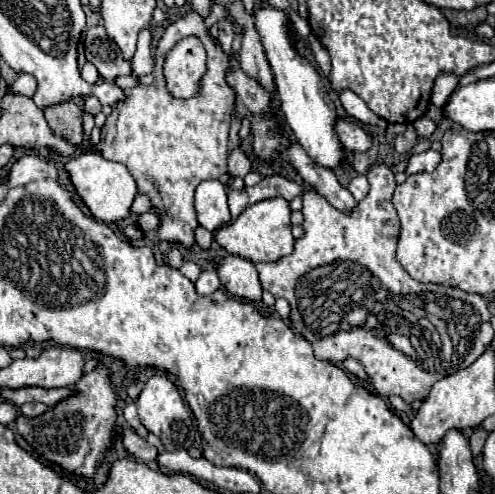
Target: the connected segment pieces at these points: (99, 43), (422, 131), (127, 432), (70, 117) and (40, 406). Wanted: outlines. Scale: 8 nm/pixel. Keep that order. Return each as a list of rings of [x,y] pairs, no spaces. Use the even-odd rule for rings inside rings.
[[[102,25],[88,29],[84,37],[84,49],[86,59],[96,65],[98,73],[106,81],[116,79],[120,75],[132,75],[132,63],[122,57],[118,45],[108,37]]]
[[[426,117],[416,119],[416,121],[412,123],[412,127],[416,129],[418,137],[432,137],[432,133],[436,131],[436,125],[434,125],[430,119],[426,119]]]
[[[124,429],[124,431],[122,431],[122,445],[124,445],[134,457],[138,457],[138,459],[142,459],[142,461],[146,461],[146,463],[156,461],[156,457],[158,457],[158,449],[152,447],[152,445],[148,445],[146,439],[138,437],[132,429]]]
[[[72,101],[60,103],[60,105],[52,105],[48,109],[44,109],[46,121],[50,125],[50,129],[60,135],[66,137],[70,143],[80,145],[82,143],[82,111],[78,105],[74,105]]]
[[[24,403],[20,409],[22,409],[22,415],[24,415],[24,417],[38,417],[38,415],[42,415],[48,407],[46,407],[44,403]]]

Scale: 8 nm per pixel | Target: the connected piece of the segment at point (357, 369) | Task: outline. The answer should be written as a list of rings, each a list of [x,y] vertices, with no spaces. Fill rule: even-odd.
[[[346,357],[344,359],[344,369],[348,369],[350,373],[354,373],[358,379],[366,379],[366,371],[364,371],[364,367],[356,361],[356,359],[352,359],[352,357]]]

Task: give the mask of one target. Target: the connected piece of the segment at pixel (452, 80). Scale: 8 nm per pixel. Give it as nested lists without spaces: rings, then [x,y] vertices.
[[[440,73],[440,75],[436,77],[434,87],[432,87],[432,103],[434,103],[436,107],[444,107],[448,95],[456,89],[458,81],[460,81],[460,79],[458,79],[454,73]]]

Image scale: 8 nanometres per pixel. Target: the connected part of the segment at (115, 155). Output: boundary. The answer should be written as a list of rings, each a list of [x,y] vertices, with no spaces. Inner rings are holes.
[[[190,11],[182,19],[170,23],[158,41],[154,73],[140,77],[140,85],[126,89],[124,101],[116,103],[106,125],[102,127],[100,143],[84,143],[84,151],[98,153],[108,161],[118,161],[122,165],[144,165],[144,175],[154,183],[156,191],[164,199],[164,209],[160,213],[158,239],[178,243],[182,247],[194,245],[194,229],[198,227],[194,209],[194,189],[202,179],[218,179],[226,173],[228,159],[228,129],[234,111],[234,91],[226,83],[228,55],[222,47],[214,45],[204,29],[204,21],[198,13]],[[184,37],[198,37],[206,47],[206,73],[200,79],[200,89],[196,97],[176,99],[168,93],[164,81],[164,57]]]

